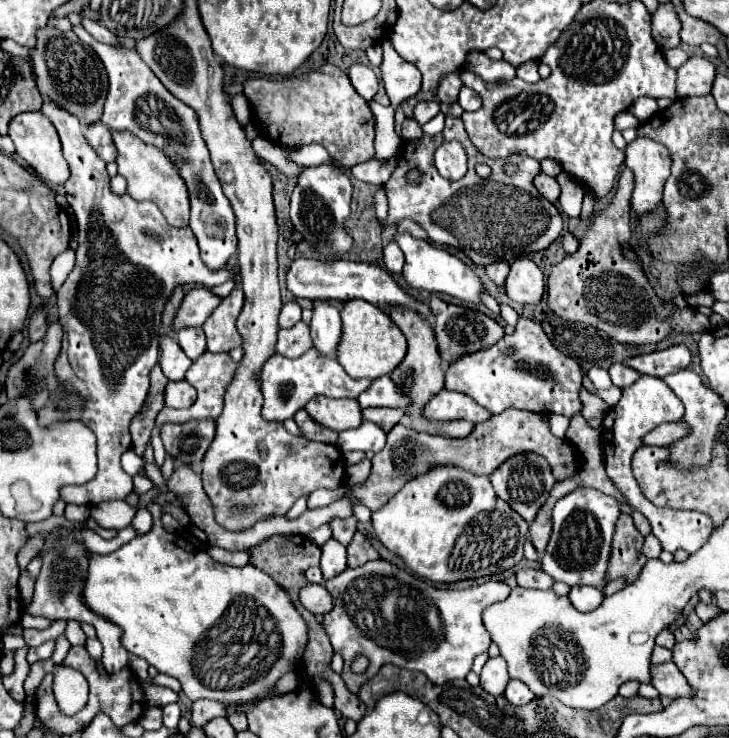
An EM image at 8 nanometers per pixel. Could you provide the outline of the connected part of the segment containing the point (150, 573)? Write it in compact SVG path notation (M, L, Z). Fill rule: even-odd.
M149 503L149 511L155 517L155 525L147 535L131 539L109 555L91 555L89 577L83 589L85 603L95 613L111 619L123 629L123 647L129 653L143 657L157 671L179 679L183 693L191 701L213 699L225 707L235 707L263 701L269 695L273 697L275 683L285 673L297 669L309 633L307 621L299 615L287 591L283 591L283 587L279 587L267 573L253 565L231 567L213 561L207 551L201 551L183 537L163 529L159 505ZM255 655L259 655L261 663L261 685L257 679L245 685L235 685L233 677L251 667L249 663L255 659Z

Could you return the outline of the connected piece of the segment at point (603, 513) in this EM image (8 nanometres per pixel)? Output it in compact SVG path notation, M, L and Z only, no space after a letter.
M575 489L565 495L553 507L553 535L547 551L541 559L543 571L555 581L567 585L593 585L605 591L607 585L607 559L611 557L611 539L615 533L615 519L619 519L621 507L615 497L609 497L597 489Z

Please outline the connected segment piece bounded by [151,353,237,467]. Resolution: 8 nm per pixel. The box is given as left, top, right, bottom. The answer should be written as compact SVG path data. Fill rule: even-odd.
M203 353L193 365L191 369L187 371L187 381L197 389L197 401L185 411L173 411L173 409L163 409L157 417L157 425L155 425L155 431L153 431L153 437L151 437L151 443L153 443L153 449L155 449L155 463L157 467L163 465L163 445L161 445L161 437L159 437L159 427L167 421L171 423L185 423L189 419L217 419L221 415L221 409L223 409L223 393L225 393L225 387L229 385L229 381L233 379L233 373L237 369L237 363L227 355L227 353Z

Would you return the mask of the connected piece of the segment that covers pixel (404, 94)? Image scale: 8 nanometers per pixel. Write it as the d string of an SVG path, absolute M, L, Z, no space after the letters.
M387 39L383 45L383 61L379 65L381 79L387 91L387 97L391 99L391 105L397 107L405 99L413 97L421 89L421 75L419 69L413 63L407 63Z

